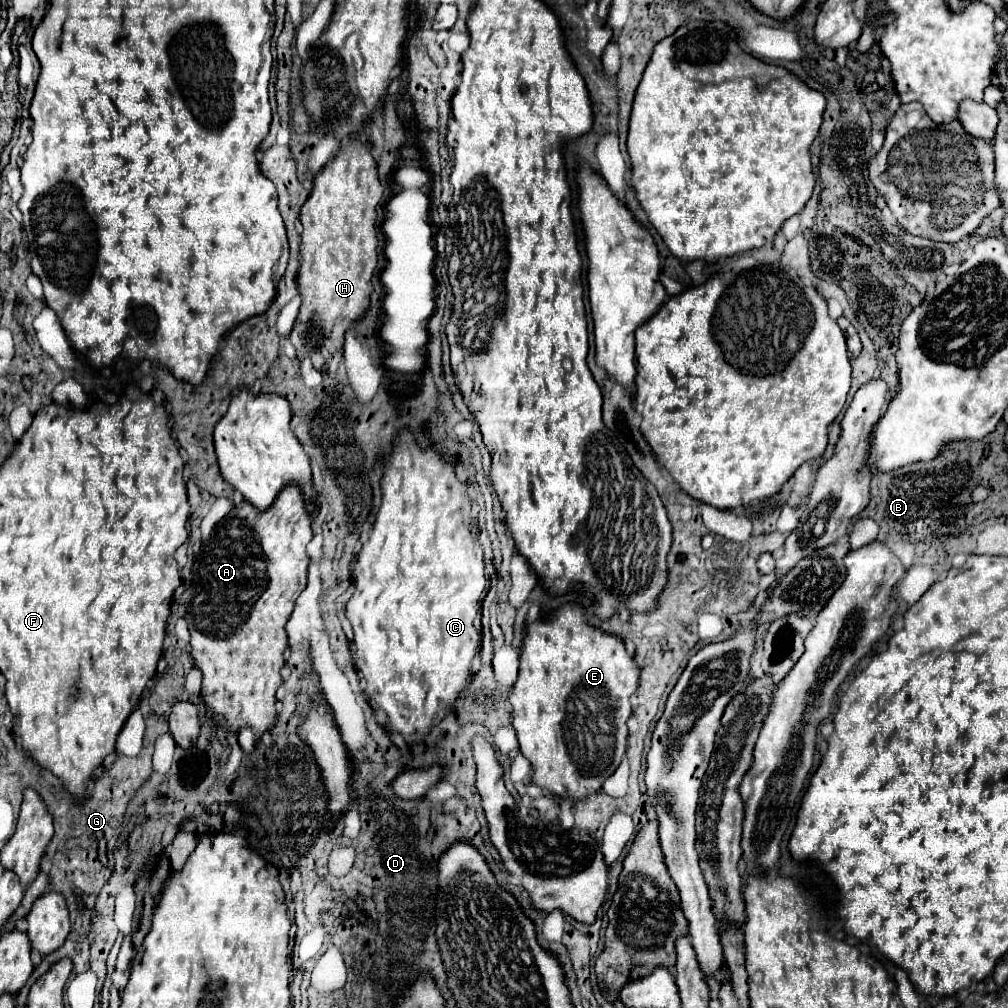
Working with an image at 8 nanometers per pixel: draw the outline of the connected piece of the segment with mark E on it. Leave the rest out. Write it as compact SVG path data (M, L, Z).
M566 603L542 625L528 623L518 679L510 691L520 751L534 767L534 783L558 797L584 799L598 791L626 753L626 721L640 667L620 637L590 625L580 603Z

